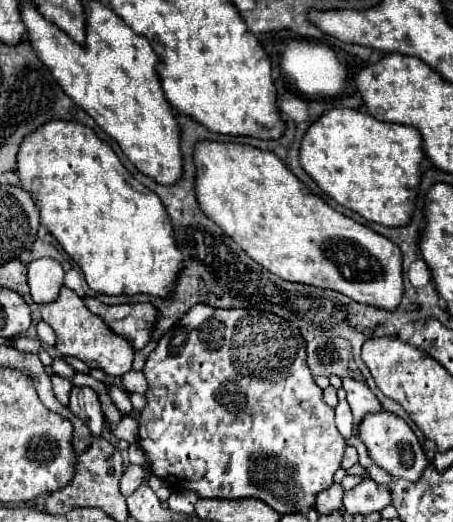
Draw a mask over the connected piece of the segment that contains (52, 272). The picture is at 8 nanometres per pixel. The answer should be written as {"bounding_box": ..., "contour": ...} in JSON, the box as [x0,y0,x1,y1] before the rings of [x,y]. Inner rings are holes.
{"bounding_box":[28,258,64,304],"contour":[[[38,258],[28,264],[28,284],[30,294],[36,304],[50,302],[58,296],[58,290],[62,286],[64,270],[58,260],[54,258]]]}

